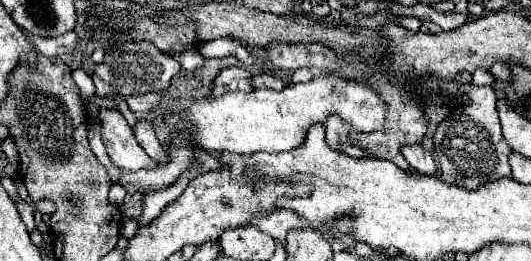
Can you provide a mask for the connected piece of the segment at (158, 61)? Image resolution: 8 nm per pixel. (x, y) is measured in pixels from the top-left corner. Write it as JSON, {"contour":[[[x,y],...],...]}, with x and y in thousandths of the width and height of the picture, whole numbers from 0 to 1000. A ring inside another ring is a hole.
{"contour":[[[235,161],[228,176],[213,176],[198,192],[198,222],[190,245],[179,253],[179,291],[186,291],[198,322],[213,330],[220,360],[232,375],[247,360],[277,360],[277,352],[303,352],[318,330],[322,299],[341,268],[337,238],[330,238],[318,207],[292,184],[284,161]]]}

